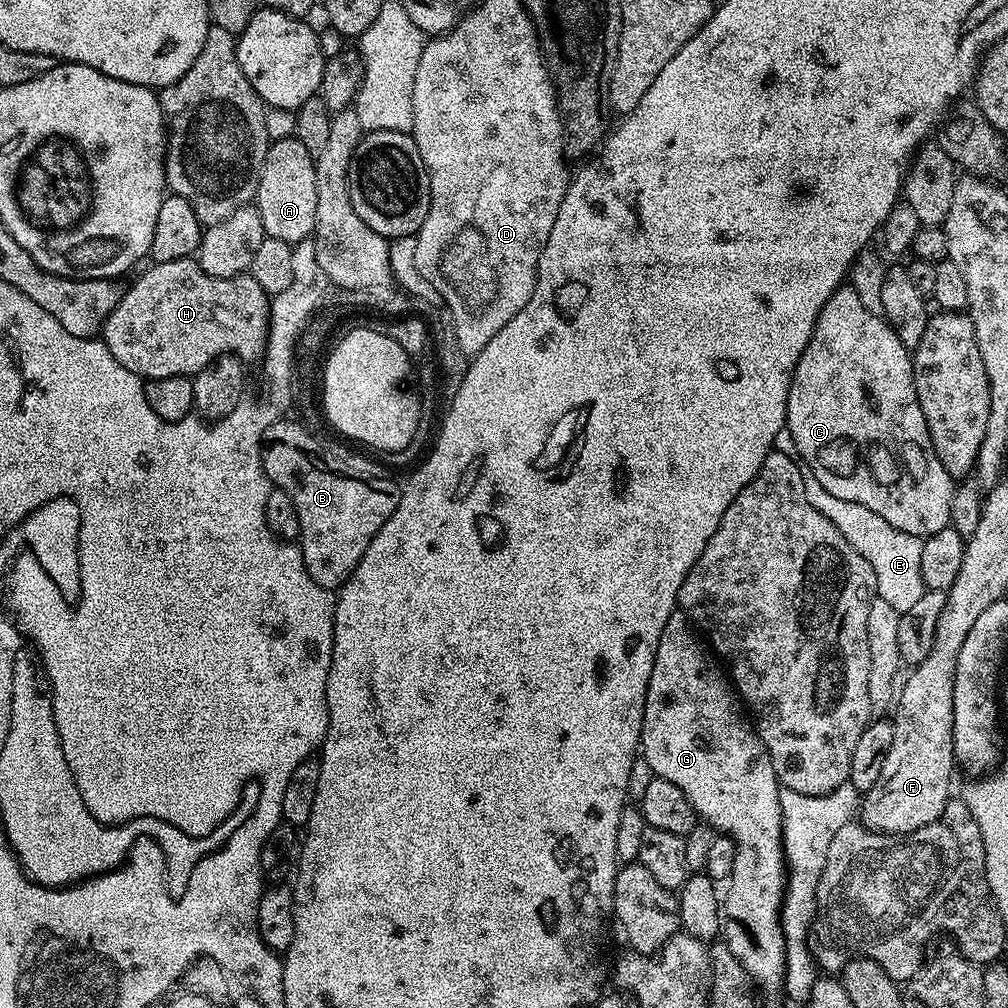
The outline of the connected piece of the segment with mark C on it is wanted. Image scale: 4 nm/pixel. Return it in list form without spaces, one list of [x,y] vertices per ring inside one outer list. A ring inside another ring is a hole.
[[[841,286],[825,302],[818,314],[810,342],[806,350],[802,350],[802,358],[798,358],[798,366],[792,371],[790,394],[786,402],[786,426],[790,430],[790,438],[794,438],[795,455],[803,464],[810,466],[810,470],[814,470],[814,478],[818,478],[818,482],[822,482],[822,486],[826,486],[826,490],[830,490],[834,498],[842,498],[846,502],[858,502],[858,506],[866,506],[866,510],[874,510],[874,514],[886,518],[890,526],[921,538],[933,536],[938,534],[938,530],[949,527],[954,477],[946,470],[946,466],[942,466],[942,462],[938,462],[938,454],[934,454],[934,446],[930,442],[930,430],[926,426],[922,406],[918,406],[918,398],[914,390],[910,350],[902,346],[898,334],[890,327],[883,315],[866,310],[866,306],[862,306],[858,294],[851,286]]]

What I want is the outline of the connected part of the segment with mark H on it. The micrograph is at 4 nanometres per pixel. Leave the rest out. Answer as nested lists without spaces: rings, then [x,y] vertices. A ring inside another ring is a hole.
[[[196,258],[161,260],[141,271],[129,288],[123,289],[118,306],[104,320],[102,339],[126,370],[145,381],[175,376],[195,377],[217,356],[234,356],[241,362],[259,361],[268,345],[270,297],[250,274],[211,277]]]

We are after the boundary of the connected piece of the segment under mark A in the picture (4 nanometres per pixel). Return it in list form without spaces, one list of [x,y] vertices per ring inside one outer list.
[[[295,135],[269,143],[254,206],[262,214],[262,226],[267,238],[278,238],[294,245],[309,239],[315,233],[318,210],[316,162],[314,154],[306,150],[306,146],[302,146]]]

